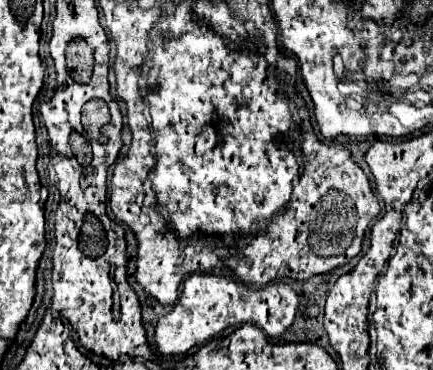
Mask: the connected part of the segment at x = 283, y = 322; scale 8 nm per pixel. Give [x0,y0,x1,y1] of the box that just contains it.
[157,274,299,354]

